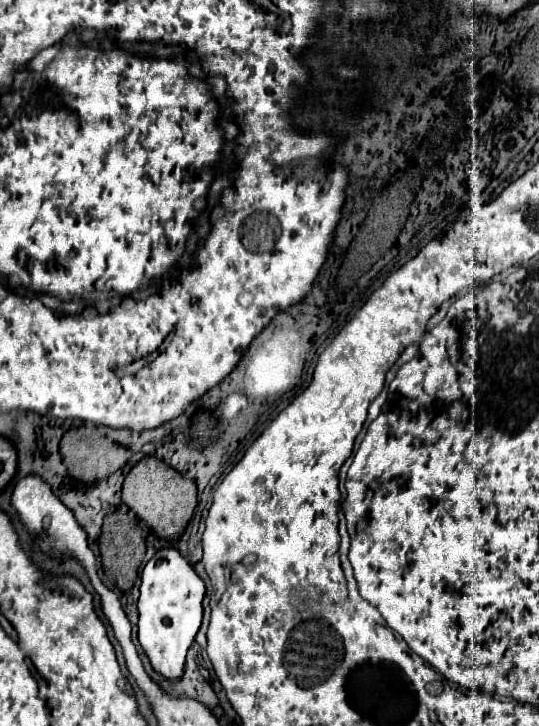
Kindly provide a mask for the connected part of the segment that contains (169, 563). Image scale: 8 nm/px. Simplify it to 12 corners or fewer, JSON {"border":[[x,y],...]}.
{"border":[[177,549],[145,565],[137,639],[179,681],[205,585]]}

